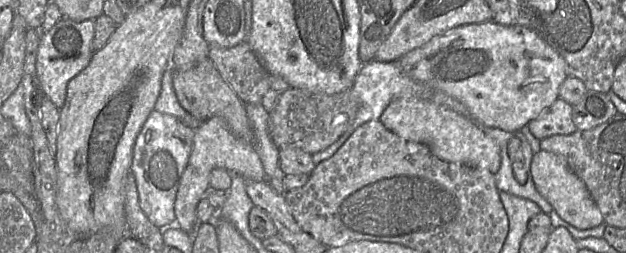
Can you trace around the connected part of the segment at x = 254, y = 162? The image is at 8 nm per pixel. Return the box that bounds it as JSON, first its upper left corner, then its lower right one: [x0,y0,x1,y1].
[174,116,266,235]

